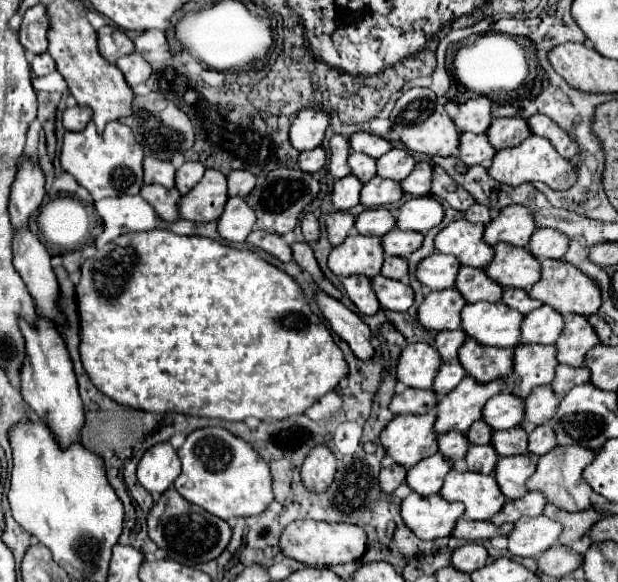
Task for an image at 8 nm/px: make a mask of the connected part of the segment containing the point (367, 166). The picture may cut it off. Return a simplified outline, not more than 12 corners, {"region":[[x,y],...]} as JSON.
{"region":[[351,153],[353,175],[367,183],[377,175],[377,159]]}

